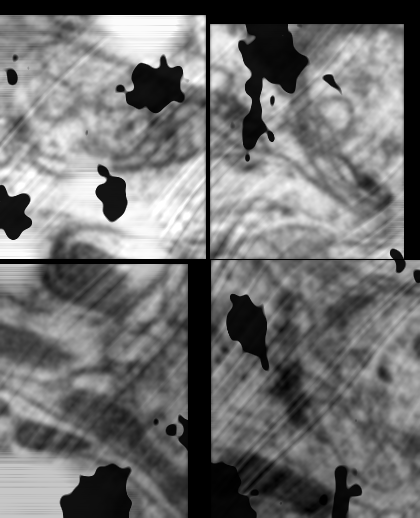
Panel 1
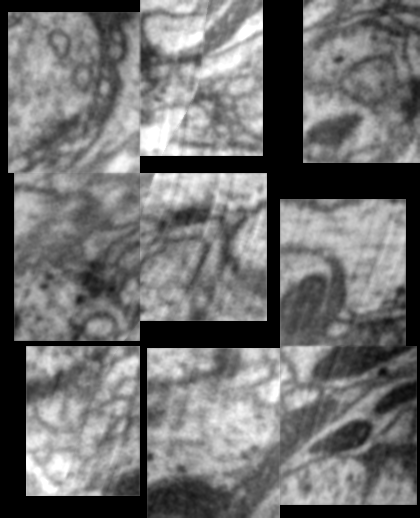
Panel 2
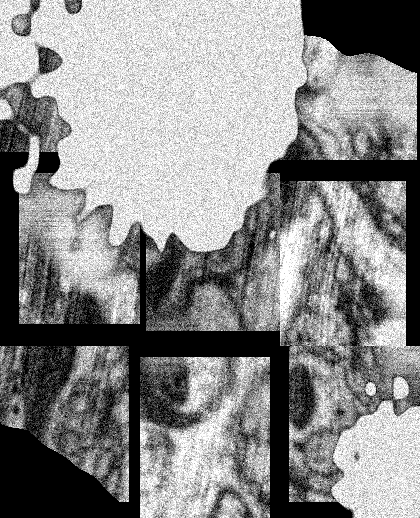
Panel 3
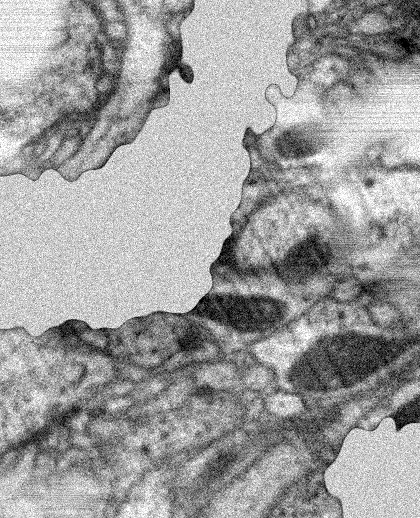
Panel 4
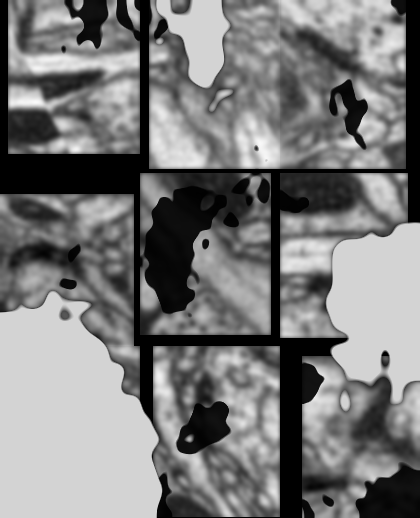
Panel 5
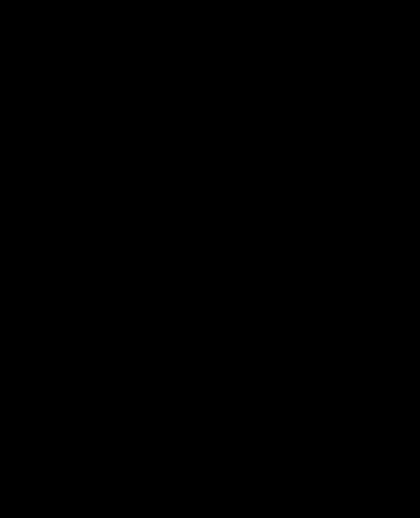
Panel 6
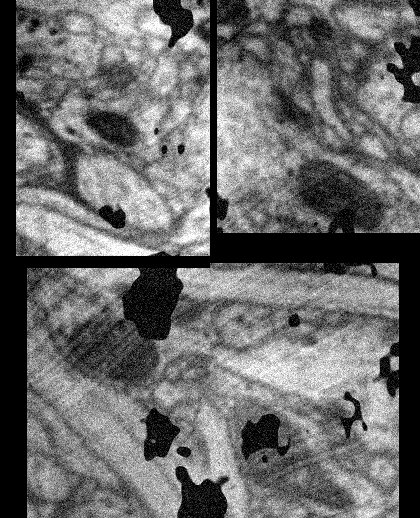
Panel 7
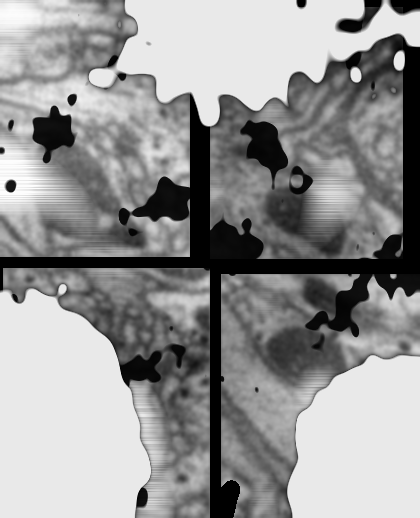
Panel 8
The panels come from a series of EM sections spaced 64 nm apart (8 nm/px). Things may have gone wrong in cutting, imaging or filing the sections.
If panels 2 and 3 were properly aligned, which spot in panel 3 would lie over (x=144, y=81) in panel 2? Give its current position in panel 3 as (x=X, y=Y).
(x=348, y=292)

